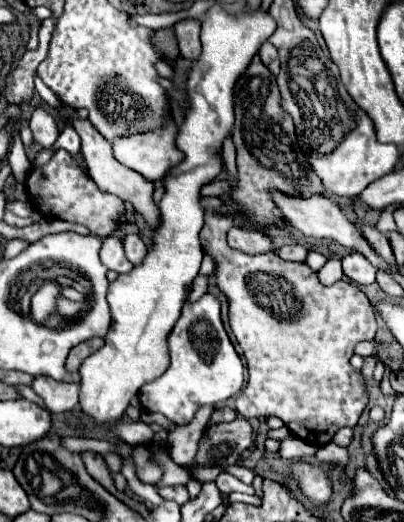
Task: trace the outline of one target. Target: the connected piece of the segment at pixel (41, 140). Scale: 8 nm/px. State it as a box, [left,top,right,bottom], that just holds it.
[29,106,59,148]

